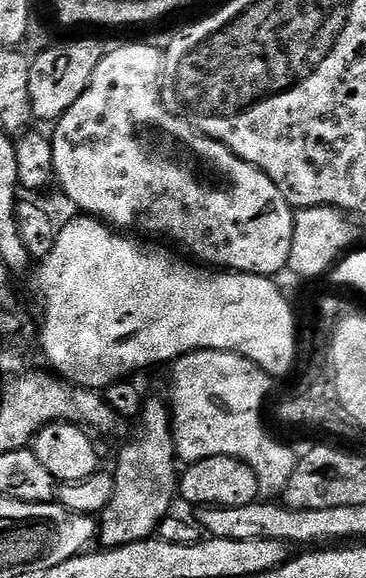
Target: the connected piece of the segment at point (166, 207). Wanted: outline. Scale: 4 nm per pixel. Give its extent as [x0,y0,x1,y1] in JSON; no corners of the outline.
[50,42,294,276]

